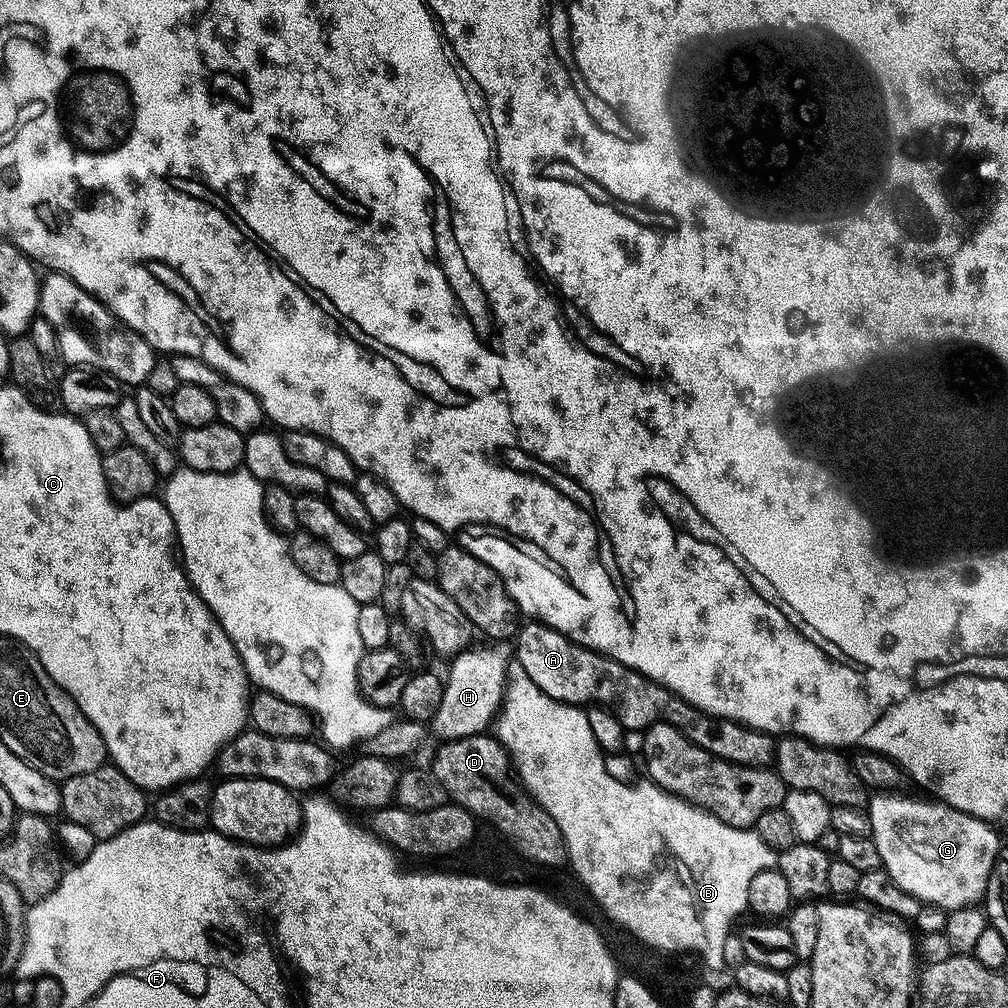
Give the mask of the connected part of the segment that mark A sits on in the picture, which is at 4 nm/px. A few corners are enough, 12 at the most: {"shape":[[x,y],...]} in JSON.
{"shape":[[528,622],[514,660],[563,704],[629,733],[669,724],[731,764],[767,768],[776,740]]}

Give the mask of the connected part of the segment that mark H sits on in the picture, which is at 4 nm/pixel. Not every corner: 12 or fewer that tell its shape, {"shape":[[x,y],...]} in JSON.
{"shape":[[467,649],[451,661],[437,741],[481,735],[499,713],[510,650]]}

